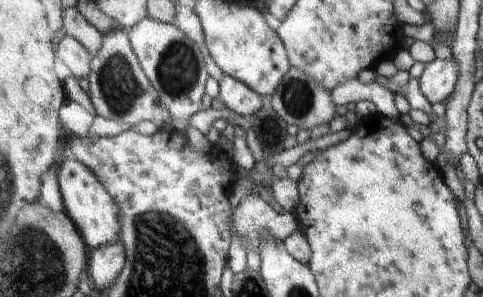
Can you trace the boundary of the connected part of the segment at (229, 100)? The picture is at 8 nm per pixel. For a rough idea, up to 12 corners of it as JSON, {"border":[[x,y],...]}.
{"border":[[225,75],[214,94],[235,114],[251,118],[263,106],[247,83]]}

